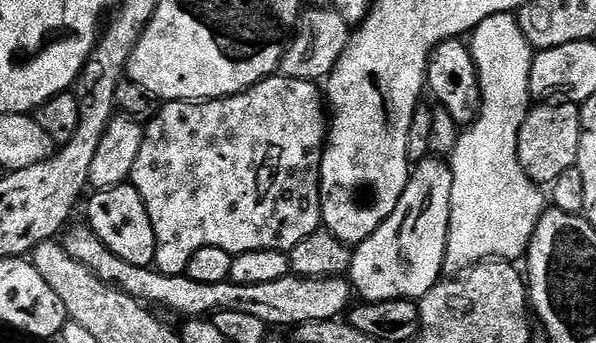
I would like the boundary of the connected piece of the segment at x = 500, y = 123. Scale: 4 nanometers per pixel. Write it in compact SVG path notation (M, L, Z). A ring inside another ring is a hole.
M478 33L469 36L468 46L478 70L482 102L478 104L478 116L459 134L456 149L448 159L452 173L452 201L444 271L450 277L468 271L483 261L521 260L530 250L536 225L542 212L548 207L548 199L543 188L537 183L530 182L518 156L520 125L524 123L524 117L532 109L530 74L534 55L530 53L518 55L518 47L514 43L482 43Z

